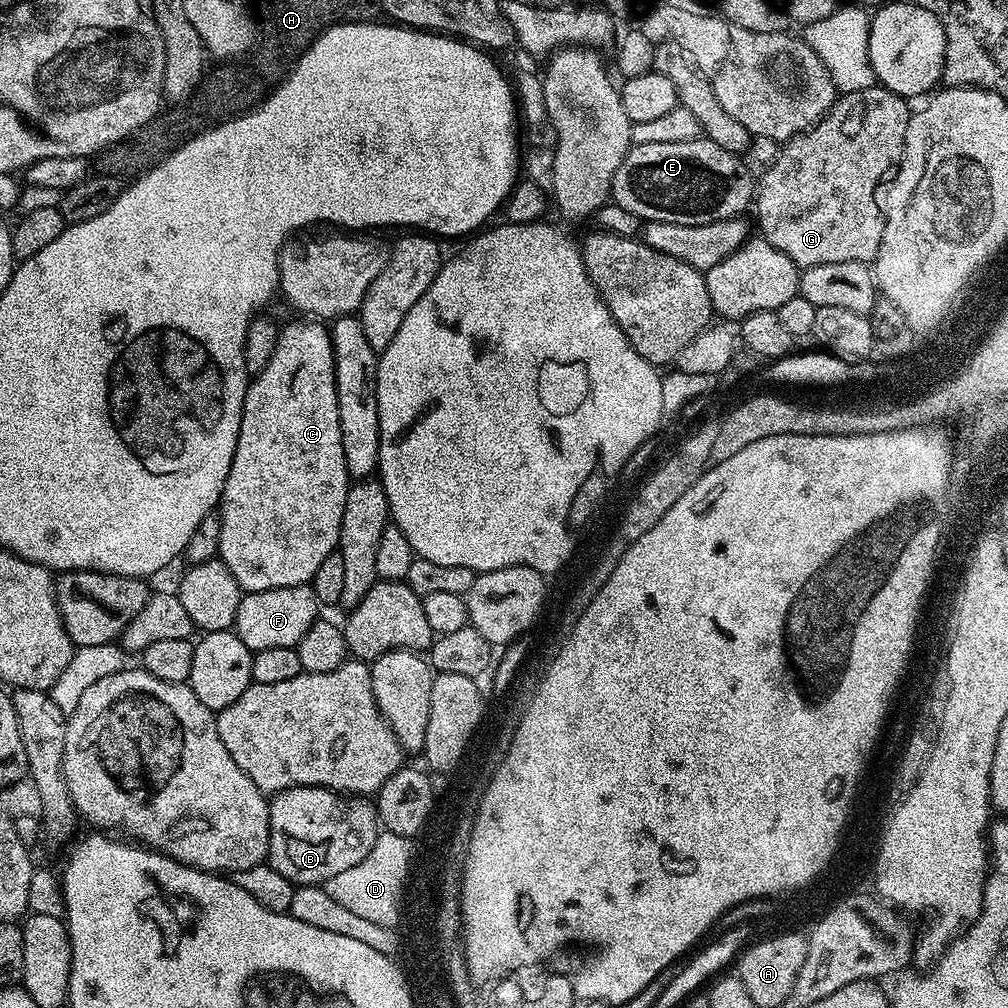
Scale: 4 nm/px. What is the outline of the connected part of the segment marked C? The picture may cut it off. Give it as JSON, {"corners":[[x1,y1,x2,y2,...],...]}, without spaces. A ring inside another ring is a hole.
{"corners":[[296,318,293,324,279,329,272,356,261,372,251,377,246,398,242,406,242,422,238,430,238,442,234,446,234,462,230,466,230,474,226,478,226,486,220,495,218,515,220,518,220,550,218,559,234,574,241,593,261,592,262,590,278,590,286,586,302,586,311,584,314,574,318,574,318,566,332,552,337,551,342,526,342,510,346,510,346,494,350,487,350,477,346,470,346,454,342,454,342,430,338,422,338,394,334,382,334,350,332,334,323,323,313,322,308,318]]}

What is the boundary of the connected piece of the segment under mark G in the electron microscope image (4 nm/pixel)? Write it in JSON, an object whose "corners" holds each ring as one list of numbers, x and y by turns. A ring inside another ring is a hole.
{"corners":[[875,86,866,90,858,90,856,93,846,93,837,99,828,114,824,116,813,128,806,132,800,132,783,145,784,148,776,156,776,161,764,172,764,177,759,177,758,187,754,192,754,212,756,208,756,224,760,227,759,235,770,246,782,250,786,258,796,263,797,268,803,270,810,266,826,266,830,262,862,262,868,264,875,261,878,254,878,246,882,246,882,230,884,229,884,214,882,204,876,201,876,187,884,175,887,177,899,165,904,147,906,146,906,126,910,122,913,109,908,108,909,101,905,97,894,94,883,86]]}

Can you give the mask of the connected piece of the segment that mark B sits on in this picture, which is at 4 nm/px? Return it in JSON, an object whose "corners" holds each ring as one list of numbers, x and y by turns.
{"corners":[[291,788,285,792,277,792,271,797,268,805,268,817,270,838,267,863,296,886,301,884,322,886,327,880,334,878,334,874,342,874,342,870,350,870,350,866,362,862,362,858,370,854,370,846,374,846,376,837,382,831,378,823,375,803,364,798,349,798,328,788]]}

